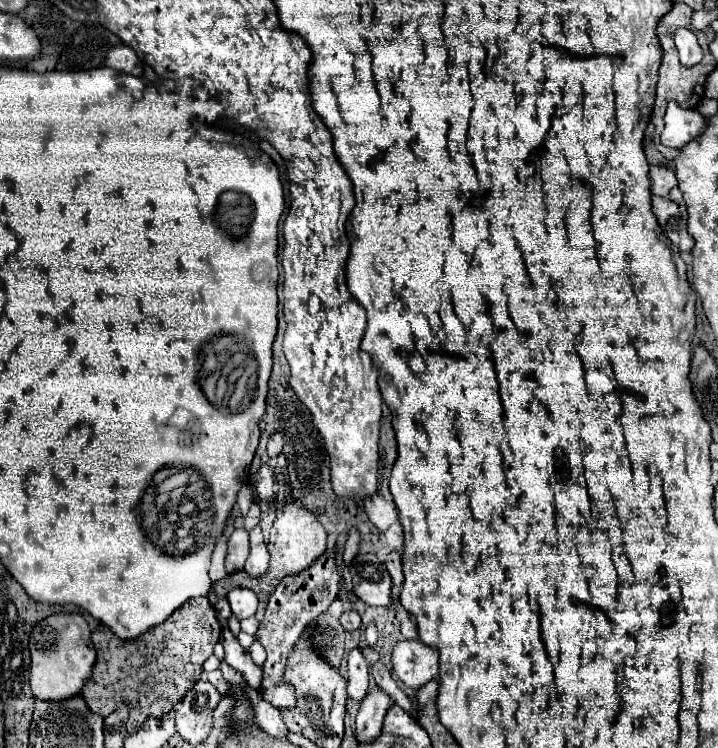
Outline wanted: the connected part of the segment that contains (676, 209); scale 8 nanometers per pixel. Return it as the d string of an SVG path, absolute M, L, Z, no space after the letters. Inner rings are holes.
M653 196L651 204L653 204L653 214L657 216L657 222L663 228L663 232L667 234L667 238L681 252L689 252L695 242L687 232L685 204L679 204L679 202L673 202L669 198L661 198L661 196Z

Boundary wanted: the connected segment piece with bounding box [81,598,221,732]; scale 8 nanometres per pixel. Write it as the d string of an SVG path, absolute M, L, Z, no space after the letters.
M207 598L187 600L163 624L147 630L137 640L119 640L107 626L99 624L93 634L97 662L93 674L83 686L87 706L99 714L109 716L119 702L129 706L129 732L135 732L149 716L159 718L181 702L187 690L201 678L201 664L213 654L215 642L221 638L221 624Z

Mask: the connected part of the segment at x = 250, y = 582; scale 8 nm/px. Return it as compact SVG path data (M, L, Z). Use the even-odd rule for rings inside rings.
M281 484L279 492L277 492L277 518L273 522L271 528L271 536L269 536L269 568L263 576L259 578L251 578L247 576L243 570L229 574L227 578L223 578L221 582L213 584L213 590L223 596L225 588L233 588L233 586L243 586L243 588L251 588L253 592L257 592L259 598L259 608L257 608L257 620L263 620L265 614L265 606L267 606L267 598L269 594L275 590L275 586L287 576L287 574L299 574L301 570L309 568L327 548L327 532L325 528L319 524L319 520L313 516L313 512L309 512L307 508L303 508L297 500L291 498L291 494L285 490L285 484Z

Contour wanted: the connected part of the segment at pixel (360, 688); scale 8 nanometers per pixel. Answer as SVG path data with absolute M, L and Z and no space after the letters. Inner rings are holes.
M351 650L349 654L349 676L347 676L347 694L351 700L361 702L369 686L369 664L365 662L361 650Z

